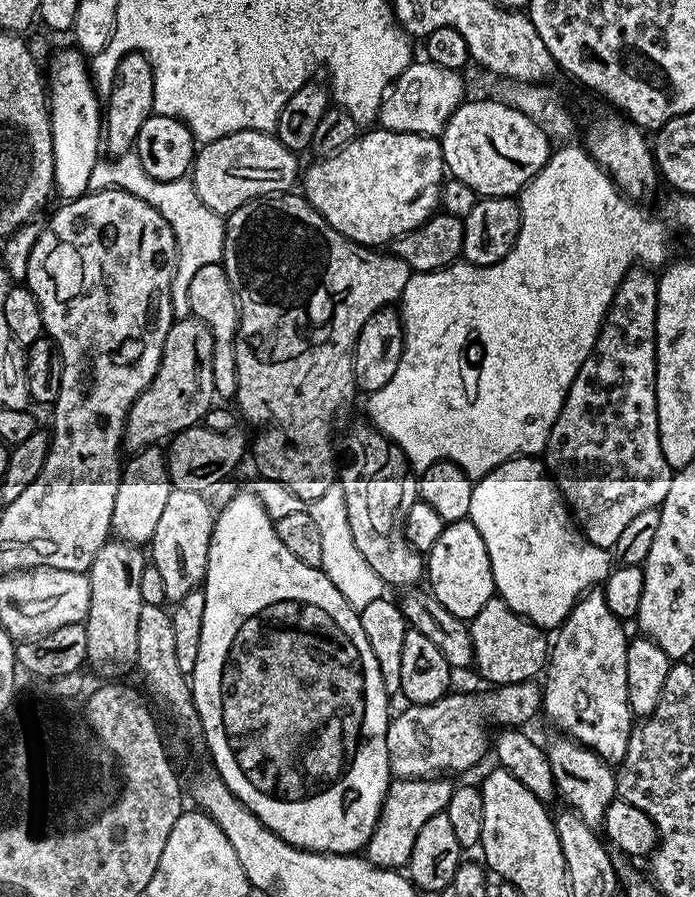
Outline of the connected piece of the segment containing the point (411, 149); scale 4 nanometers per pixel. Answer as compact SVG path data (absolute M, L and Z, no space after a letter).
M379 126L373 127L365 134L357 135L356 139L350 141L342 150L338 150L332 156L313 159L312 165L308 169L303 169L302 184L304 180L304 189L302 195L309 204L314 206L314 210L318 210L326 218L326 222L334 230L341 232L347 240L354 241L355 244L361 246L384 246L396 239L396 237L406 234L410 230L414 230L418 226L422 226L433 216L440 204L441 188L446 181L446 169L444 166L444 159L442 158L442 150L440 149L440 142L437 137L423 136L422 134L410 134L409 132L390 132L387 128Z

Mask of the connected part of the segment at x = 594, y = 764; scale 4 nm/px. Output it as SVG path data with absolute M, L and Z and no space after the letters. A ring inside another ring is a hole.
M559 738L552 745L547 745L550 770L554 774L557 793L562 797L571 811L577 812L586 822L586 826L599 829L604 823L604 812L610 802L617 799L616 773L613 765L603 760L598 753L576 740Z

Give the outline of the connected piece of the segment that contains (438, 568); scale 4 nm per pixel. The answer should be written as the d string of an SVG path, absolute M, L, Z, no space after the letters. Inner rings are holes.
M471 520L445 524L442 534L438 534L438 542L434 542L434 546L426 553L426 560L428 560L428 564L426 563L427 587L436 600L442 602L442 606L446 606L446 610L450 610L450 614L454 614L458 619L465 622L472 621L478 614L478 610L482 610L482 606L486 606L486 602L493 599L496 583L490 566L490 554L486 550L486 542L482 542L482 534L478 534Z

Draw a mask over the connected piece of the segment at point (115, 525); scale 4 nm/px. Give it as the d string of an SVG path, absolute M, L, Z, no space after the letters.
M159 447L144 448L131 457L132 461L123 465L118 482L118 498L114 498L112 532L115 539L125 540L127 544L144 546L151 541L158 521L162 519L162 509L170 499L172 482L168 476L168 462Z

